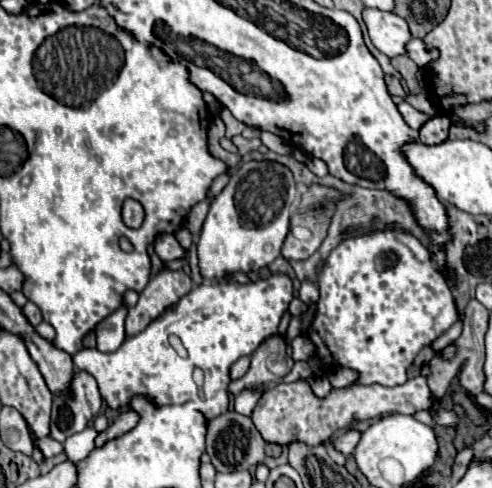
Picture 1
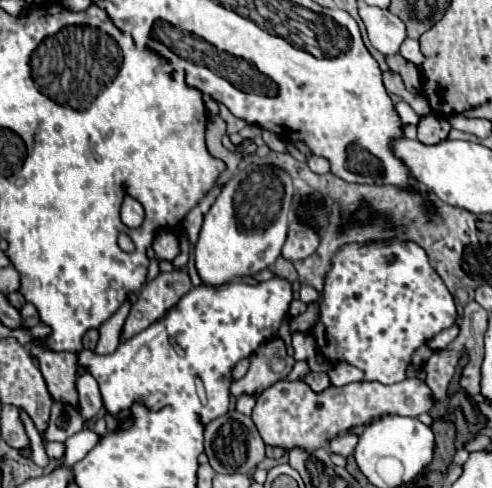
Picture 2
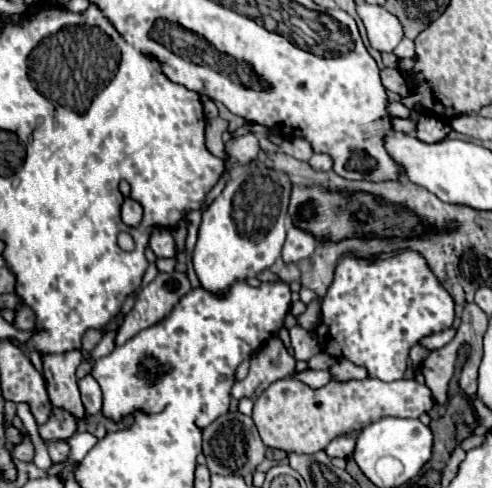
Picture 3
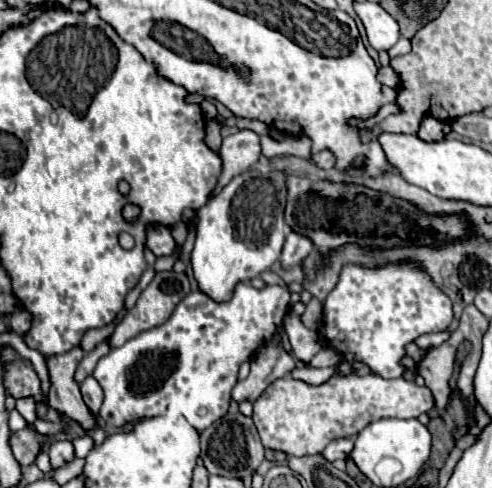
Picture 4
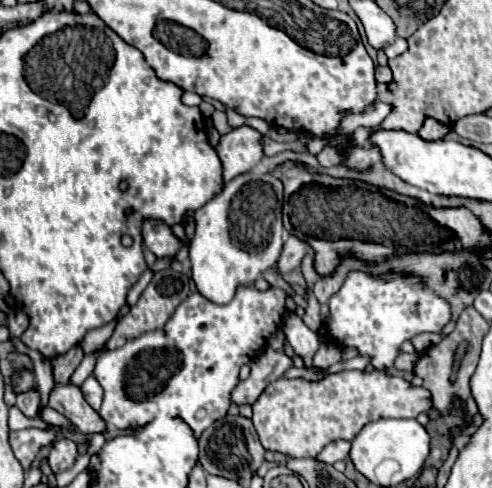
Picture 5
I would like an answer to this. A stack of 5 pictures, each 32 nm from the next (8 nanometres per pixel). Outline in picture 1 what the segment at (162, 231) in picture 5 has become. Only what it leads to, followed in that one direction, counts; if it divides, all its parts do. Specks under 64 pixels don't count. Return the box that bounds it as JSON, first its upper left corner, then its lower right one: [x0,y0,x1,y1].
[154,234,186,262]

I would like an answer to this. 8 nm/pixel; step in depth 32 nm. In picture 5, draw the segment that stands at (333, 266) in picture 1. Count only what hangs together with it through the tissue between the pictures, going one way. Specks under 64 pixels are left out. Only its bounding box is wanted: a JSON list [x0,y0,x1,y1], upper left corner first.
[326,272,450,374]

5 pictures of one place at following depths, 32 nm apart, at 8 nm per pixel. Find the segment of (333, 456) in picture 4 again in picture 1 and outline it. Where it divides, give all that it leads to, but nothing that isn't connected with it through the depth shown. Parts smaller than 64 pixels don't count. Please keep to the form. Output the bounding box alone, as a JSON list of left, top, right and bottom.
[332,430,360,456]

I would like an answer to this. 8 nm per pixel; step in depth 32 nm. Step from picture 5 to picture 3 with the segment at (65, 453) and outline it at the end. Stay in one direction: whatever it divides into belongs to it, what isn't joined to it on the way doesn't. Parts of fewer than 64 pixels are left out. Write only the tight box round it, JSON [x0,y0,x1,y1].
[48,442,70,463]

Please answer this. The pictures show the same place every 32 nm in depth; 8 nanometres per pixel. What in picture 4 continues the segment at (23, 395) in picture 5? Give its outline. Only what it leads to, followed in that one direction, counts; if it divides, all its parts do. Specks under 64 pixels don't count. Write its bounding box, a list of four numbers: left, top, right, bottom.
[16,396,36,428]

